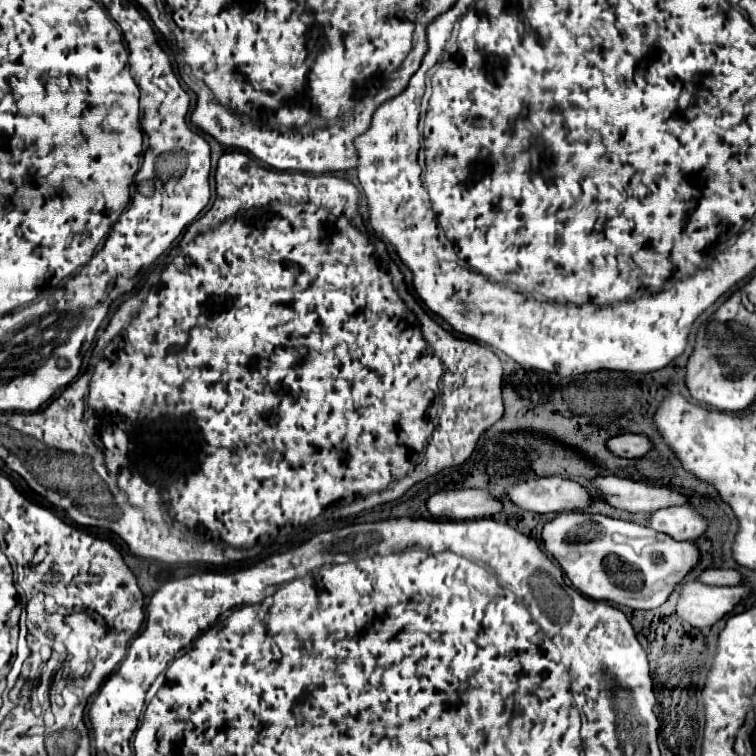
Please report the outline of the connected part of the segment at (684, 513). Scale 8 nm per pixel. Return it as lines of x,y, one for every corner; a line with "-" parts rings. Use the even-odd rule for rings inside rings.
669,506
649,514
649,526
657,532
665,532
675,540
699,538
707,522
691,506

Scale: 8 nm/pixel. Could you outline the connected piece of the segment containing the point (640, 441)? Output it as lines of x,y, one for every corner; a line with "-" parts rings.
621,434
609,438
605,446
619,458
639,458
649,450
649,440
643,434

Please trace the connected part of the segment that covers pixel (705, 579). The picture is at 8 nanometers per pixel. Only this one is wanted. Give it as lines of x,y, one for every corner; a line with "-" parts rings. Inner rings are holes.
707,568
699,576
701,584
709,586
733,586
741,582
741,574
735,570
721,570
721,568

